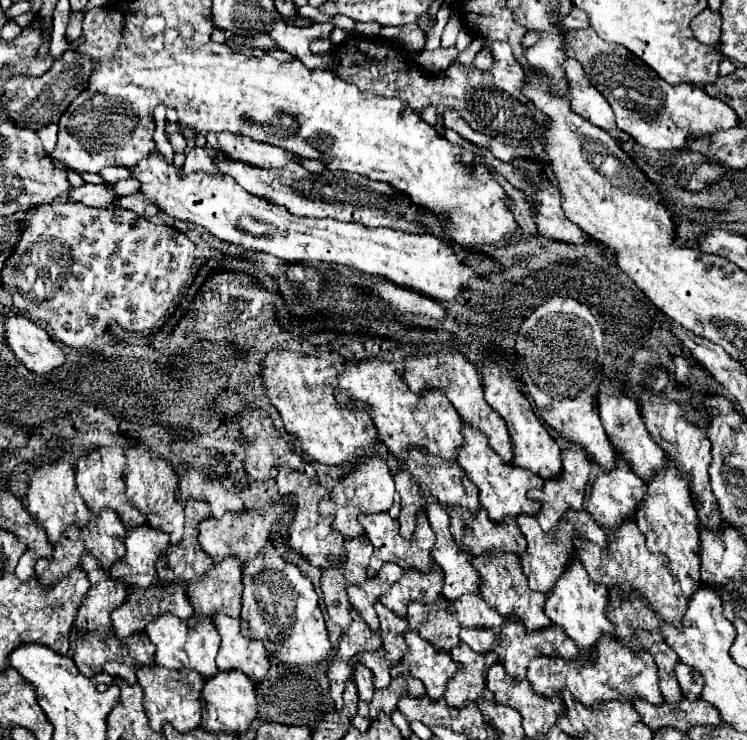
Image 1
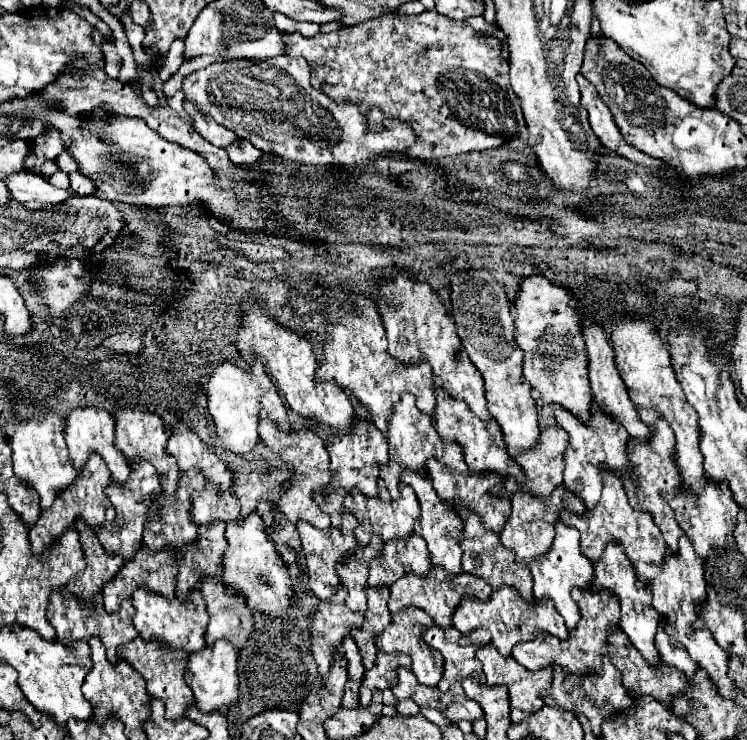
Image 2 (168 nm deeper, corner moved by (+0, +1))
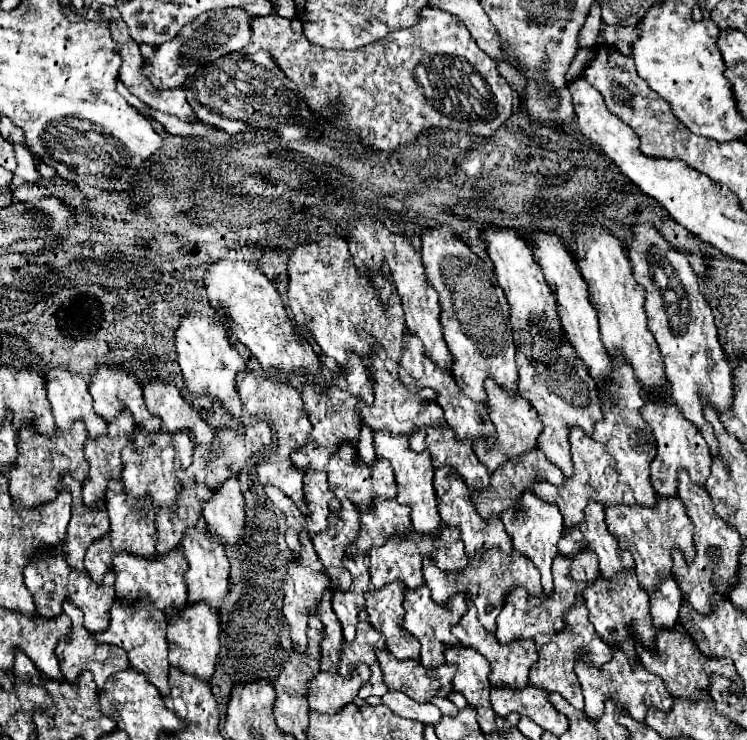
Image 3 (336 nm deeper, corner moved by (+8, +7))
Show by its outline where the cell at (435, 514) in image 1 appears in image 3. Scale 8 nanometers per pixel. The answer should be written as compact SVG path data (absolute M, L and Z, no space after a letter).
M382 431L378 435L374 435L374 449L378 457L384 457L392 463L394 475L396 475L396 485L398 485L398 497L396 501L400 501L400 505L408 505L412 509L412 525L414 531L420 535L430 535L434 539L438 539L438 535L442 533L442 521L438 515L438 507L436 507L436 491L432 485L432 463L428 457L428 451L424 453L414 453L408 447L406 437L394 437L388 431Z

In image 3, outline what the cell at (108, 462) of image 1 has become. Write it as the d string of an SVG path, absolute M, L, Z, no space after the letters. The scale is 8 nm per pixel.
M50 369L48 399L60 431L68 431L76 421L82 421L90 437L104 437L104 433L108 433L108 425L92 407L92 395L82 377L66 369Z

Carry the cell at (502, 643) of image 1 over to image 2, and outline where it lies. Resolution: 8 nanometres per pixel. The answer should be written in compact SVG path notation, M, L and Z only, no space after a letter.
M498 587L492 589L492 595L486 601L480 599L472 599L472 597L462 597L454 615L452 615L452 625L462 633L468 635L470 629L474 627L488 627L492 633L492 643L496 645L496 649L508 657L512 647L520 641L528 641L532 639L532 635L538 633L556 633L560 635L560 639L568 637L568 629L564 625L564 619L560 619L552 599L534 599L532 603L522 599L518 591L514 591L512 587Z

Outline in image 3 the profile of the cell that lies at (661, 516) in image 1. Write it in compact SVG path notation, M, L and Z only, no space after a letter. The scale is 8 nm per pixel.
M622 357L612 359L612 379L620 383L620 389L608 397L608 393L600 393L602 409L604 409L604 421L596 423L594 427L594 439L604 445L604 449L616 459L616 469L620 473L620 481L626 481L636 497L638 505L654 507L658 497L650 483L650 463L656 455L656 439L652 435L652 429L646 425L646 421L640 415L640 409L646 405L646 397L642 395L640 381L636 379L632 367L622 361Z

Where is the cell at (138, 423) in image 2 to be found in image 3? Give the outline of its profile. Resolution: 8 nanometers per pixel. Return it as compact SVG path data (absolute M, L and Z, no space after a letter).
M102 365L100 369L96 369L96 373L92 375L92 383L88 387L90 395L94 397L94 409L96 413L106 421L110 423L112 419L116 419L124 409L128 409L136 421L136 427L144 429L148 435L156 437L156 433L162 433L162 421L160 417L152 415L146 407L146 401L144 401L144 395L142 395L142 387L126 373L126 371L116 371L114 367L106 367Z

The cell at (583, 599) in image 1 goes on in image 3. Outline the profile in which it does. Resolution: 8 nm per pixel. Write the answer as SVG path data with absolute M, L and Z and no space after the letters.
M524 493L522 501L520 501L520 509L518 511L506 511L502 517L502 523L508 531L508 535L512 537L514 549L518 553L522 553L524 557L528 557L528 561L532 561L540 575L542 575L542 587L548 595L552 595L552 561L558 555L558 541L564 535L564 519L560 517L560 509L556 509L556 505L548 505L544 501L540 501L534 493Z

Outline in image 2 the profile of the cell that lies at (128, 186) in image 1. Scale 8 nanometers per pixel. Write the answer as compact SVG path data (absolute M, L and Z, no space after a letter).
M78 172L68 173L70 179L70 188L78 196L88 196L96 192L93 183Z

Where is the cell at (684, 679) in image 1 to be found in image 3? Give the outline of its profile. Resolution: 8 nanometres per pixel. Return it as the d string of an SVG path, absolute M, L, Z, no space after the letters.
M668 577L660 587L652 589L650 593L650 613L652 613L652 625L656 631L672 629L678 619L682 593L674 581L674 577Z

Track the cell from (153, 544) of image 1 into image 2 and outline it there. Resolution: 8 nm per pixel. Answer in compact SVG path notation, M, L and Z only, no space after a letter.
M136 459L136 461L128 461L128 467L130 467L130 475L124 483L110 483L108 489L106 489L106 495L112 503L112 507L116 509L116 519L112 521L112 527L106 529L106 527L98 527L96 529L96 535L100 539L100 543L104 545L104 549L108 553L116 553L116 555L122 555L124 559L132 557L136 553L136 549L140 549L144 543L142 543L142 527L144 527L144 521L146 521L146 511L148 511L148 505L150 505L150 493L154 491L160 491L162 485L158 481L158 473L154 469L154 465L146 459Z

